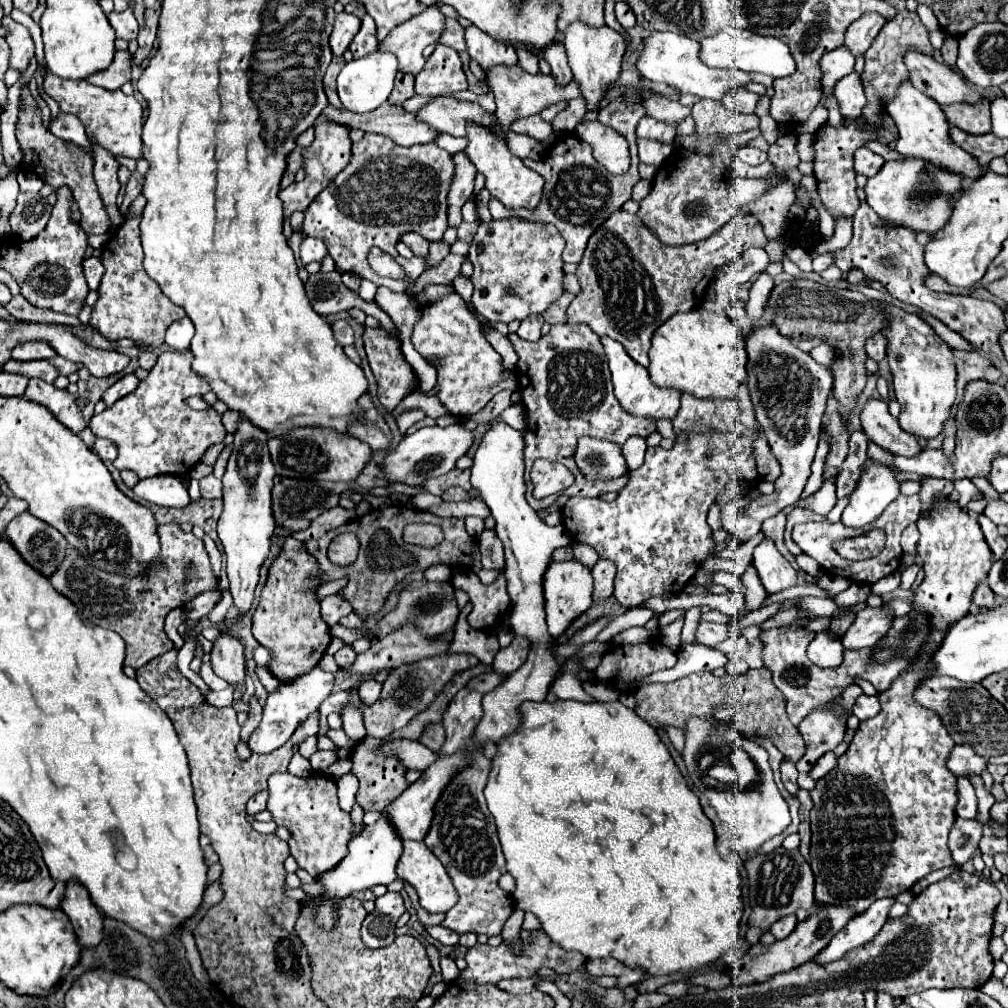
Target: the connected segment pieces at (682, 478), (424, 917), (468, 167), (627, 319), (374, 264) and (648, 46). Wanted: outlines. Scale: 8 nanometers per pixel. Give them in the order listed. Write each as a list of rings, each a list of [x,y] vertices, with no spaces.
[[[744,427],[740,435],[732,431],[710,431],[710,433],[684,433],[676,435],[672,449],[648,447],[644,465],[630,471],[628,485],[618,493],[614,503],[606,503],[594,497],[570,497],[562,509],[564,527],[570,535],[592,545],[602,559],[610,559],[616,565],[614,577],[614,597],[624,607],[642,605],[646,599],[666,593],[682,593],[692,581],[698,567],[712,555],[716,541],[712,539],[712,527],[706,523],[708,507],[714,503],[716,495],[730,483],[736,481],[744,491],[754,489],[760,477],[754,459],[754,439],[758,431]]]
[[[406,883],[404,889],[406,889],[406,893],[410,895],[412,905],[414,905],[414,909],[416,909],[416,913],[418,913],[418,917],[420,917],[420,921],[422,921],[424,925],[440,925],[440,923],[444,921],[444,913],[428,913],[426,909],[422,909],[422,905],[420,905],[420,901],[418,901],[418,895],[416,895],[416,891],[414,891],[412,885]]]
[[[464,151],[454,153],[454,167],[456,167],[456,175],[452,179],[452,187],[448,191],[448,223],[452,227],[458,227],[462,217],[460,217],[460,209],[462,205],[470,199],[472,191],[474,191],[474,173],[476,167],[472,167],[472,161],[466,157]]]
[[[624,209],[614,211],[588,239],[586,251],[576,269],[576,277],[580,281],[580,291],[568,307],[568,321],[586,323],[596,335],[608,335],[608,337],[620,341],[624,345],[626,353],[636,363],[648,367],[650,337],[656,331],[656,327],[660,327],[660,323],[664,323],[670,315],[674,315],[678,311],[690,311],[692,307],[698,307],[714,277],[714,271],[720,265],[736,259],[740,253],[744,253],[750,247],[764,247],[766,241],[768,239],[762,231],[760,221],[754,215],[748,215],[748,217],[734,217],[726,227],[722,227],[718,233],[714,233],[712,237],[708,237],[702,243],[680,245],[680,247],[662,247],[662,243],[656,239],[656,235],[636,215],[630,215]]]
[[[372,247],[372,251],[368,253],[368,263],[372,267],[372,271],[376,271],[382,277],[392,277],[392,279],[404,279],[404,269],[384,251],[380,251],[378,247]]]
[[[656,31],[642,41],[642,49],[640,49],[636,67],[646,79],[672,85],[680,93],[690,93],[700,99],[722,99],[728,89],[742,87],[750,81],[750,77],[744,71],[714,69],[714,67],[704,65],[698,57],[698,51],[700,51],[698,41],[694,41],[686,35],[672,33],[672,31]]]

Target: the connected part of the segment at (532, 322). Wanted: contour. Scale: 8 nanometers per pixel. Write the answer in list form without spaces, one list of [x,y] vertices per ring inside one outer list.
[[[528,315],[528,319],[520,323],[520,329],[516,333],[526,341],[538,341],[540,329],[542,329],[542,315]]]

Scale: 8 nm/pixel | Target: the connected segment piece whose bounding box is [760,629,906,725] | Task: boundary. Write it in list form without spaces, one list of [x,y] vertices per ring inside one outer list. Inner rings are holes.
[[[768,629],[762,633],[762,641],[764,641],[764,665],[770,669],[774,685],[782,691],[782,695],[786,697],[786,711],[788,717],[794,725],[798,725],[810,711],[822,707],[824,703],[840,697],[840,693],[844,691],[844,687],[852,685],[852,677],[858,675],[862,679],[868,679],[876,691],[886,691],[890,687],[890,683],[900,675],[900,671],[906,667],[906,661],[900,655],[894,655],[892,661],[884,663],[884,665],[868,665],[868,657],[870,657],[870,649],[850,649],[844,651],[844,661],[840,667],[832,667],[832,669],[822,669],[822,667],[814,667],[814,663],[806,657],[806,647],[808,643],[814,639],[814,631],[808,629],[798,629],[798,631],[784,631],[784,629]]]

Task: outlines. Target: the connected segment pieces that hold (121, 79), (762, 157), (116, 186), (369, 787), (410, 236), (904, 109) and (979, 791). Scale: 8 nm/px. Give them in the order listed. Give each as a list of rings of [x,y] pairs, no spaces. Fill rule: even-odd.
[[[116,51],[114,61],[108,69],[96,71],[96,75],[88,75],[88,83],[94,83],[102,89],[120,89],[126,81],[130,81],[130,53],[128,51]]]
[[[742,147],[738,149],[736,157],[748,165],[760,165],[766,161],[766,153],[760,151],[760,149],[754,149],[754,147]]]
[[[94,141],[92,145],[94,145],[94,179],[96,179],[100,197],[104,199],[104,207],[110,217],[110,231],[114,231],[116,227],[120,227],[120,223],[124,223],[124,217],[118,213],[118,207],[116,207],[116,197],[120,191],[120,183],[116,177],[118,163],[114,155],[98,147]]]
[[[364,737],[362,743],[358,747],[354,747],[354,751],[352,751],[352,763],[354,763],[352,773],[360,781],[356,801],[362,805],[364,811],[382,811],[390,801],[394,801],[408,787],[408,783],[404,779],[406,769],[400,765],[400,761],[396,757],[382,757],[382,755],[374,753],[374,747],[380,743],[382,741],[378,741],[378,739]]]
[[[412,231],[402,235],[402,243],[406,243],[414,251],[414,255],[426,255],[428,253],[428,241],[422,235],[416,235]]]
[[[910,81],[900,83],[900,87],[896,89],[896,95],[892,99],[888,99],[886,111],[890,113],[890,117],[894,119],[898,131],[900,131],[900,139],[896,143],[898,153],[928,159],[936,167],[956,171],[962,177],[974,179],[982,173],[982,167],[978,165],[978,161],[972,159],[972,155],[968,155],[960,147],[954,147],[954,143],[948,139],[948,121],[946,121],[944,111],[940,109],[940,105],[934,99],[928,99],[924,93],[916,91],[916,87]]]
[[[970,775],[970,781],[972,781],[972,785],[976,789],[976,795],[978,795],[978,817],[976,819],[982,821],[982,823],[986,823],[988,821],[988,811],[996,803],[996,799],[984,791],[982,779],[978,775]]]

